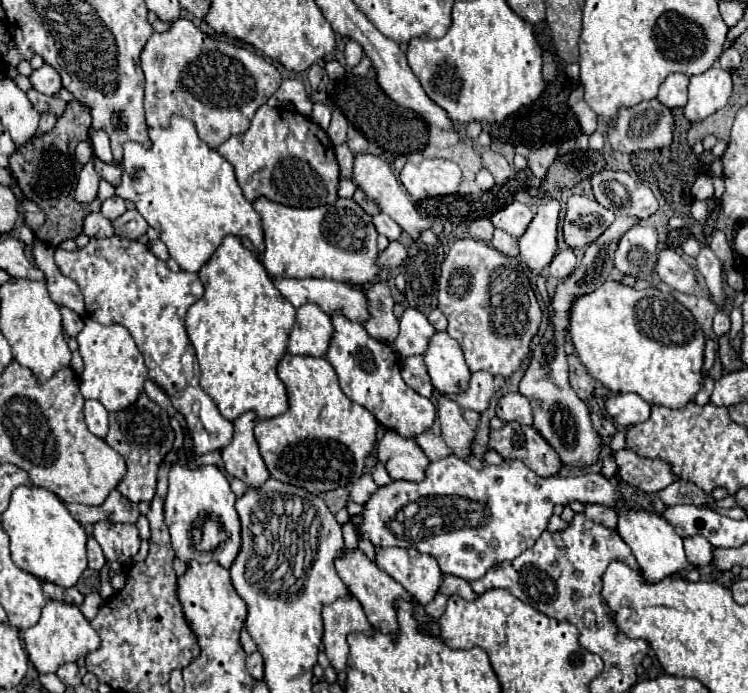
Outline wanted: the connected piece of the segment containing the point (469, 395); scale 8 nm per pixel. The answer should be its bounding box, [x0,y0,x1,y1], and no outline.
[455,372,495,412]

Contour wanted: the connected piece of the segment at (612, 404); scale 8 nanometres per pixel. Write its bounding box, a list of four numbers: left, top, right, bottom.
[605,394,651,426]

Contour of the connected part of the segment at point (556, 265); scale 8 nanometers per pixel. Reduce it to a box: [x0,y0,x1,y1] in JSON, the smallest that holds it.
[549,248,577,280]

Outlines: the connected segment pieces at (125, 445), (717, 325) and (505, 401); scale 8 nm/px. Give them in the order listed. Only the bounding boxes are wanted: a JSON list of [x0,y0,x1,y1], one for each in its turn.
[[105,392,173,504],[713,310,731,336],[497,392,533,424]]

